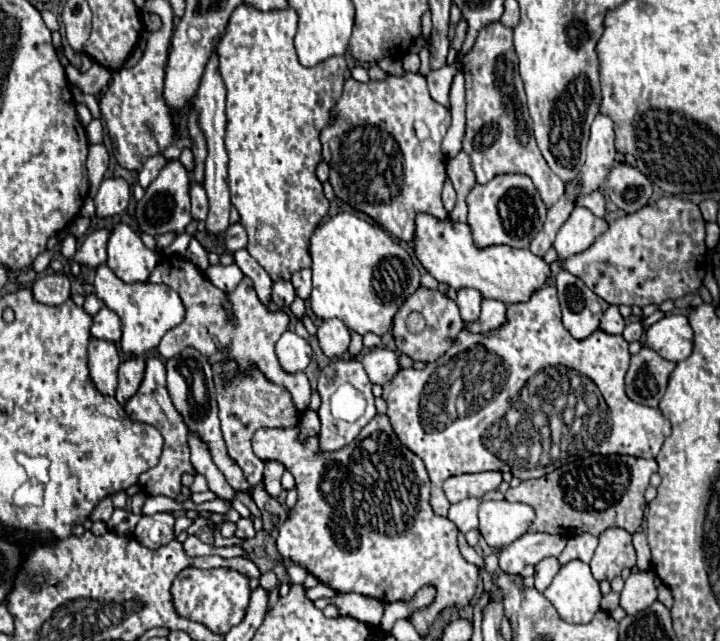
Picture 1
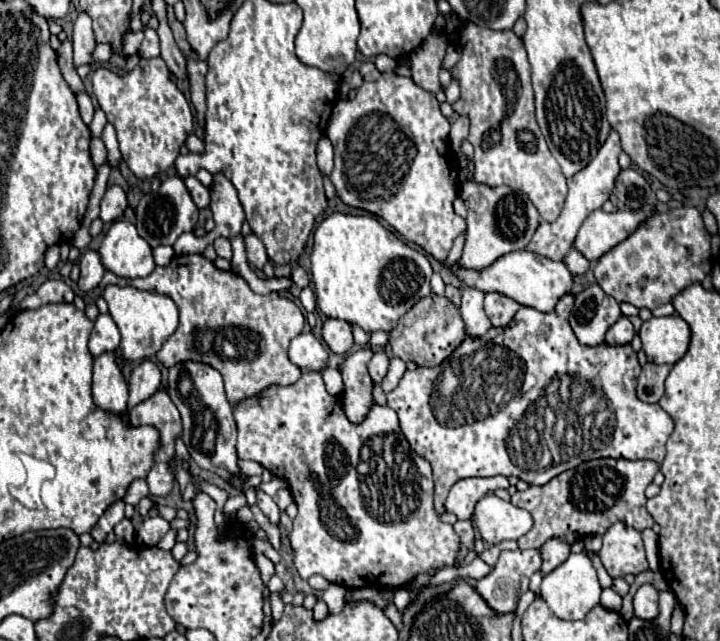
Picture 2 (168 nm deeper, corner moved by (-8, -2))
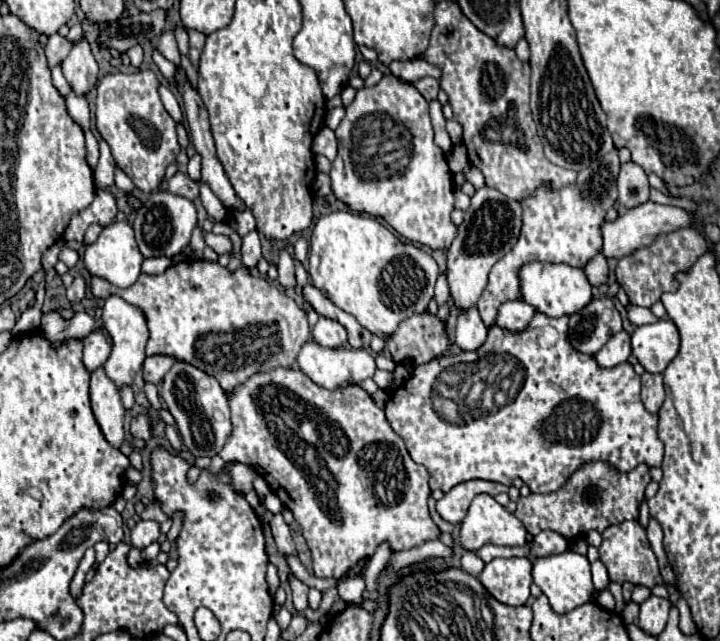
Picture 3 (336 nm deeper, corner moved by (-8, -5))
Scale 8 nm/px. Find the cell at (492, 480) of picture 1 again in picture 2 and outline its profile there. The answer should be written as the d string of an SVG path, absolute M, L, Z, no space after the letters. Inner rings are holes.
M493 476L493 478L465 478L453 484L445 508L447 512L453 512L461 520L469 520L473 516L475 504L489 492L497 488L509 488L509 482L505 476Z

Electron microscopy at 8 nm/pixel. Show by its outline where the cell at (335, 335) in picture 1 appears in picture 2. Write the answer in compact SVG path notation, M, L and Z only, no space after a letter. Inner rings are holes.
M327 318L323 324L323 340L335 354L347 354L355 342L351 334L351 324L345 320Z

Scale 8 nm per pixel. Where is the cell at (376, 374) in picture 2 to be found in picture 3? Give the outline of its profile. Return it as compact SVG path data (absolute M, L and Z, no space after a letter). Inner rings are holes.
M307 341L297 357L301 371L325 389L359 383L375 373L375 359L365 349L325 349Z

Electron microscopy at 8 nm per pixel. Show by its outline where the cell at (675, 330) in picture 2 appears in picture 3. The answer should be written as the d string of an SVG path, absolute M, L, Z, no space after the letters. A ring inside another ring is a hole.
M669 319L641 325L631 335L631 355L635 355L649 373L663 373L677 355L677 345L677 327Z

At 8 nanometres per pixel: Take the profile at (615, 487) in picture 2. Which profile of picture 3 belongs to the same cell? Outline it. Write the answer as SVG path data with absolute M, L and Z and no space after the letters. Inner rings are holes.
M597 461L597 465L585 465L585 469L573 473L567 485L557 493L531 493L529 497L519 497L515 515L533 537L545 527L561 533L565 539L575 539L591 529L603 533L609 525L639 517L639 505L645 499L645 487L649 481L647 465L637 465L637 469L629 473L617 473L615 469L609 469L609 465Z

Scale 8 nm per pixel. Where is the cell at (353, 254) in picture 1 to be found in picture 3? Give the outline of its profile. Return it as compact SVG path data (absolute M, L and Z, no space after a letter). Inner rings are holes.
M333 211L315 223L309 249L309 275L327 299L351 313L373 335L393 335L401 321L413 313L425 313L433 299L439 267L429 253L403 243L374 217Z

